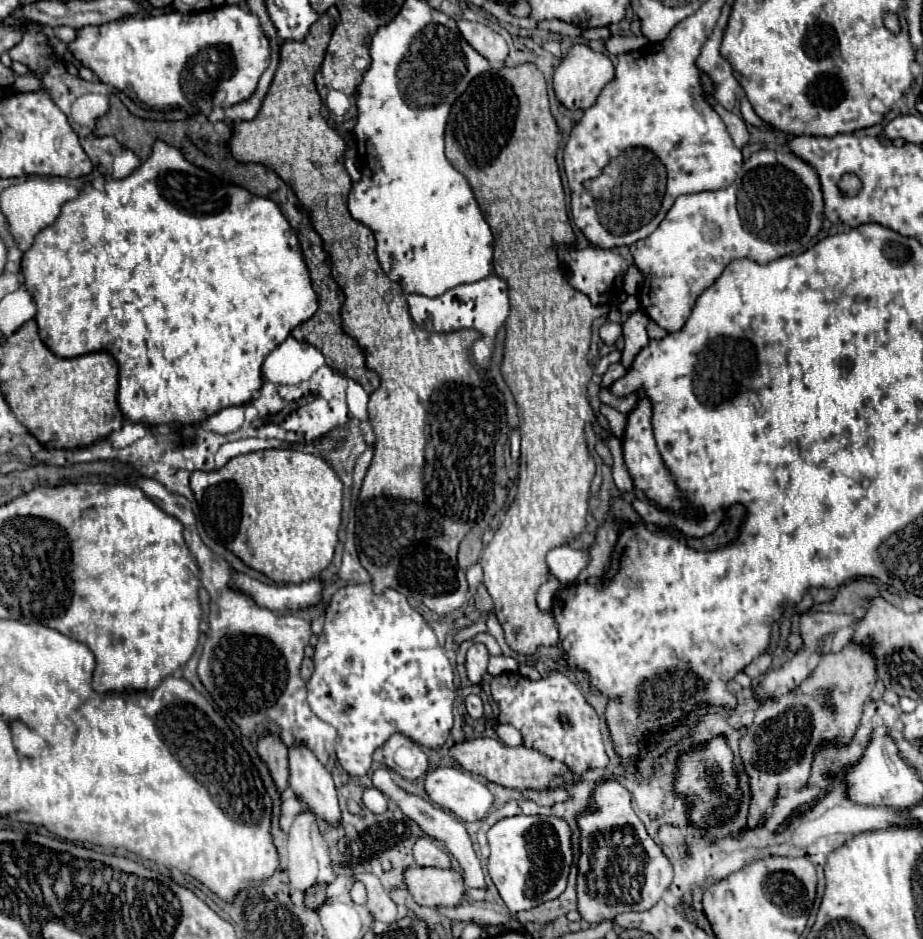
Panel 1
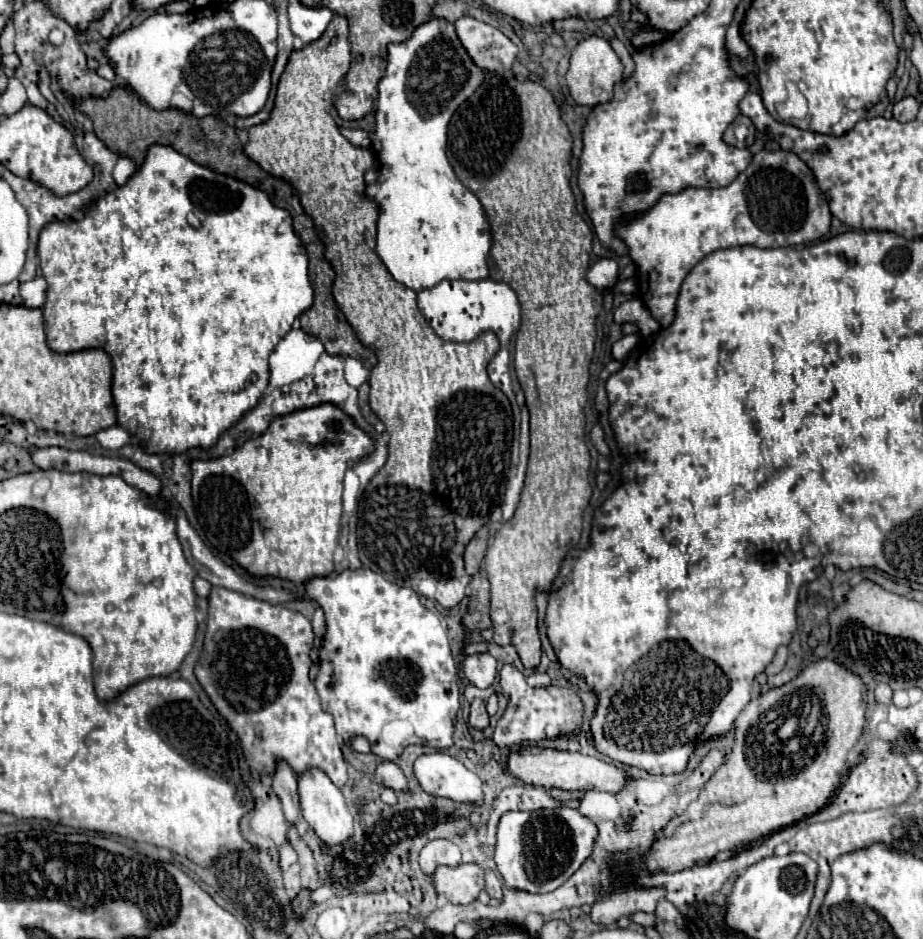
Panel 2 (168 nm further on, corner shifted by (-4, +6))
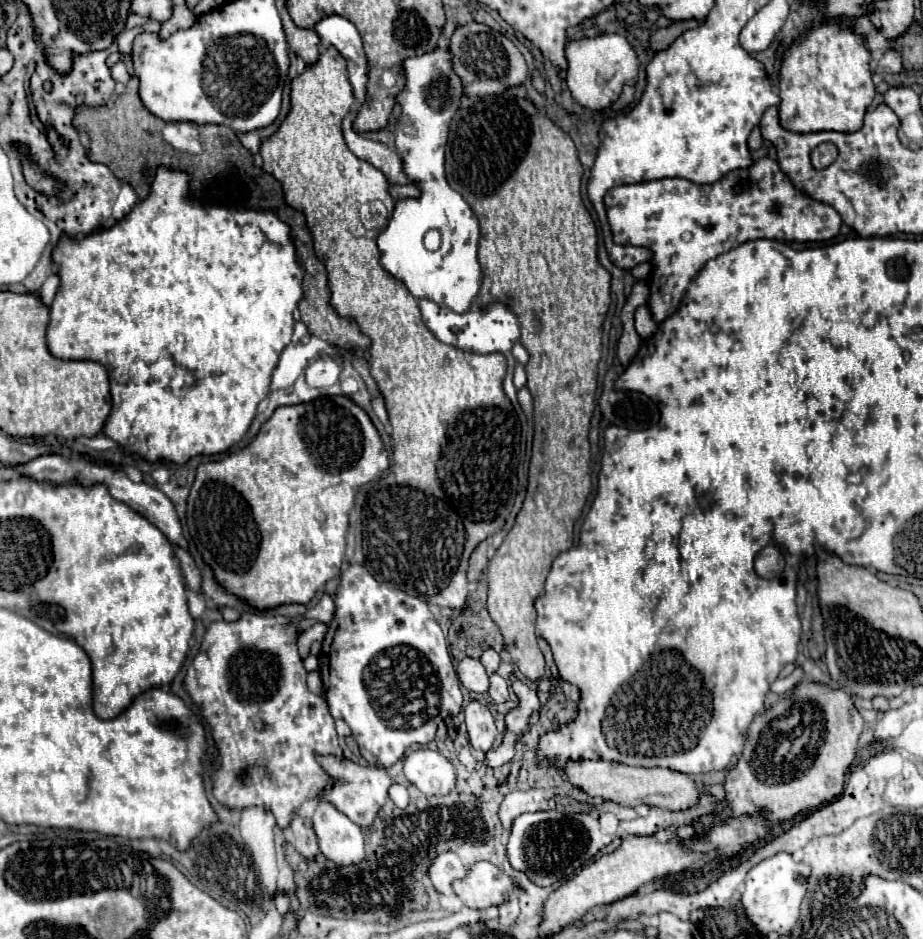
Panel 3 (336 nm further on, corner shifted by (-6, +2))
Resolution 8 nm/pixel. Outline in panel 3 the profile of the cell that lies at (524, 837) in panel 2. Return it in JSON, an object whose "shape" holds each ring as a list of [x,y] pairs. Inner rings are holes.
{"shape":[[[540,811],[524,813],[514,821],[506,849],[514,869],[524,871],[536,885],[552,885],[560,879],[572,877],[576,869],[592,859],[612,839],[612,835],[602,833],[598,819],[588,813],[568,815],[558,811]]]}

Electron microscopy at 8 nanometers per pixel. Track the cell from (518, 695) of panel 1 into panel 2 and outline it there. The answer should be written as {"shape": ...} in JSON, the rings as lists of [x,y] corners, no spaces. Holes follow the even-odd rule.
{"shape":[[[504,665],[500,669],[500,687],[502,693],[508,697],[508,707],[504,715],[498,719],[492,735],[498,747],[510,749],[524,741],[536,743],[544,739],[556,739],[556,737],[570,739],[574,731],[582,727],[584,703],[578,697],[578,693],[570,687],[554,687],[554,685],[530,687],[526,683],[526,677],[514,665]]]}

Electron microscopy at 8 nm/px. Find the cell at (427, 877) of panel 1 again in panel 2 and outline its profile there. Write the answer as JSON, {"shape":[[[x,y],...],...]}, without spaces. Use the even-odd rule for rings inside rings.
{"shape":[[[458,865],[438,867],[432,875],[436,893],[444,895],[450,903],[468,905],[484,889],[484,869],[480,865]]]}

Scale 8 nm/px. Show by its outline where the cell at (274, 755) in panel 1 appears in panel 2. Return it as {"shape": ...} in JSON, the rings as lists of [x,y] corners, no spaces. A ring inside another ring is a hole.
{"shape":[[[278,761],[276,769],[272,773],[272,789],[282,801],[284,815],[290,823],[296,823],[300,817],[300,805],[298,805],[298,791],[296,791],[296,773],[286,761]]]}

